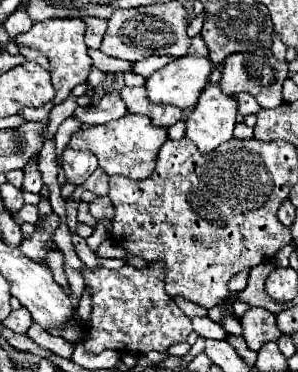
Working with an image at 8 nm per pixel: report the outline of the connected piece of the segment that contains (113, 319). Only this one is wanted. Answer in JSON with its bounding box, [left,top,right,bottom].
[81,260,193,354]

